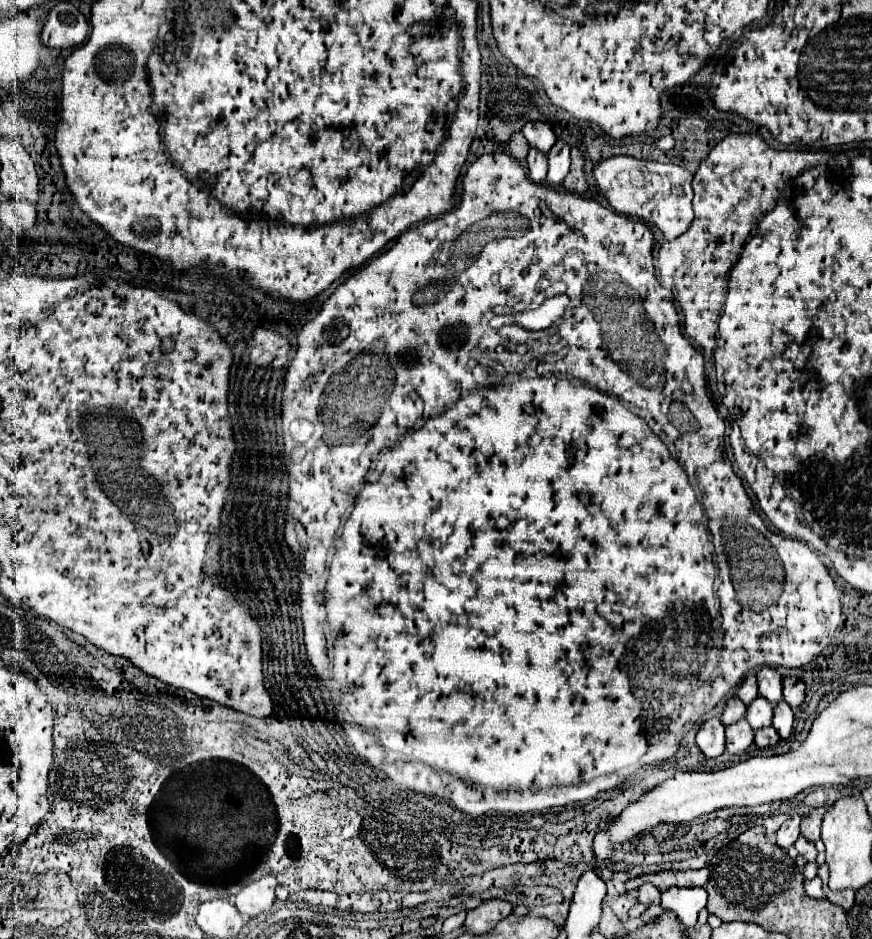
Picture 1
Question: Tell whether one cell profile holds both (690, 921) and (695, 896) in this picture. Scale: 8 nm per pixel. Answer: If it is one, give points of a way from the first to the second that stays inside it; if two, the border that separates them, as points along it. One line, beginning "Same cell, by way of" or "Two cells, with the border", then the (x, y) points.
Same cell, by way of (689, 909)

